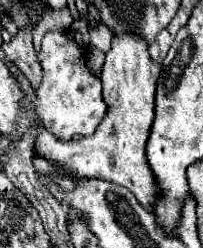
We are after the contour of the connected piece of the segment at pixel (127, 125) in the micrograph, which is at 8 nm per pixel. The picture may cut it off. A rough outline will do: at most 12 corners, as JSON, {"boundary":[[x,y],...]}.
{"boundary":[[114,36],[100,76],[108,114],[34,156],[128,188],[152,210],[144,148],[160,64],[146,40]]}

